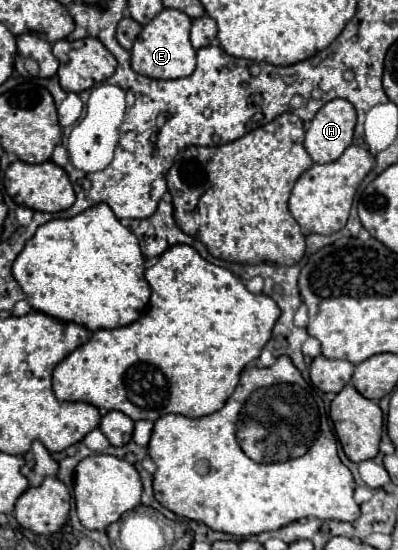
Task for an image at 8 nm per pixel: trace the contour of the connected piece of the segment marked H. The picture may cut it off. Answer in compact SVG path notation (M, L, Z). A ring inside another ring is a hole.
M332 99L310 121L304 147L314 163L336 161L352 143L356 111L346 99Z

